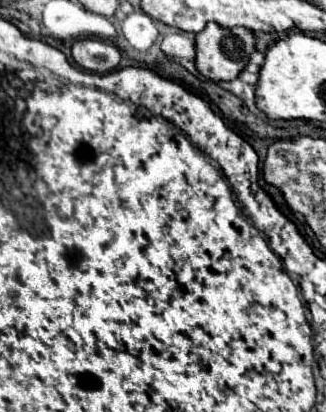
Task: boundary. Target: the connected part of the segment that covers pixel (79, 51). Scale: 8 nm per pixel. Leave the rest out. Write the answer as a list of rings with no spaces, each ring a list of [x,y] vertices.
[[[79,39],[71,47],[73,59],[79,67],[93,73],[107,73],[119,65],[121,53],[111,41],[103,39]]]

